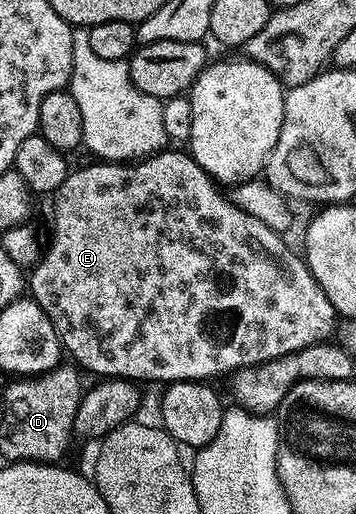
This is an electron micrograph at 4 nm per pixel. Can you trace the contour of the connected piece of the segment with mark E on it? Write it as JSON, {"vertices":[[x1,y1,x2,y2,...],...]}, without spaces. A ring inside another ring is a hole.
{"vertices":[[170,148,174,150,163,149,161,152,155,152,141,160,135,161,133,164,123,164,121,162,112,162,109,160,95,161,95,166,82,166,79,170,71,169,67,173,64,184,60,184,60,188,54,191,52,201,54,201,54,231,50,234,50,247,45,247,44,253,39,257,37,266,33,267,31,276,28,278,28,290,32,295,38,307,50,317,50,323,56,328,58,340,62,343,65,353,71,354,73,361,77,363,83,371,91,370,92,373,98,374,94,376,105,376,106,378,129,378,131,380,143,380,147,378,150,382,162,382,161,384,169,384,171,382,188,382,191,380,214,380,210,378,218,378,221,374,233,375,235,372,245,369,246,366,261,365,262,362,270,362,273,358,280,358,285,354,296,354,299,350,308,348,317,342,325,342,335,333,336,330,336,311,334,305,328,300,328,296,320,288,320,284,312,276,312,272,306,266,306,259,301,253,298,254,294,250,290,250,290,246,285,242,283,235,277,230,268,228,268,224,264,224,256,216,248,216,248,212,244,212,236,204,230,202,229,197,220,189,219,183,215,182,210,175,204,172,204,168,200,168,200,164,196,159,191,158,189,153,180,151,178,148]]}

